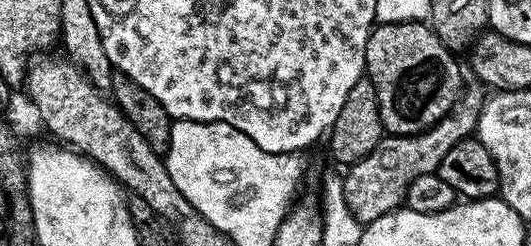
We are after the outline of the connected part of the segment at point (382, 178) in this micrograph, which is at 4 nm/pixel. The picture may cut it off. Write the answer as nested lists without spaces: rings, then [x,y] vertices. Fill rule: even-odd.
[[[464,90],[459,102],[455,104],[455,108],[441,122],[430,127],[428,131],[423,131],[420,135],[387,135],[380,139],[379,143],[369,154],[361,157],[361,161],[350,164],[346,168],[347,175],[344,174],[342,176],[342,181],[345,201],[353,213],[353,217],[357,217],[360,223],[364,225],[377,221],[377,217],[389,214],[389,212],[396,210],[404,202],[407,187],[414,179],[422,175],[438,172],[441,165],[441,157],[445,157],[445,153],[449,153],[449,149],[453,149],[453,145],[457,145],[457,141],[476,134],[479,125],[479,110],[485,102],[485,95],[482,95],[484,92],[482,90],[479,91]],[[358,175],[363,183],[359,183],[355,187],[355,178]]]

